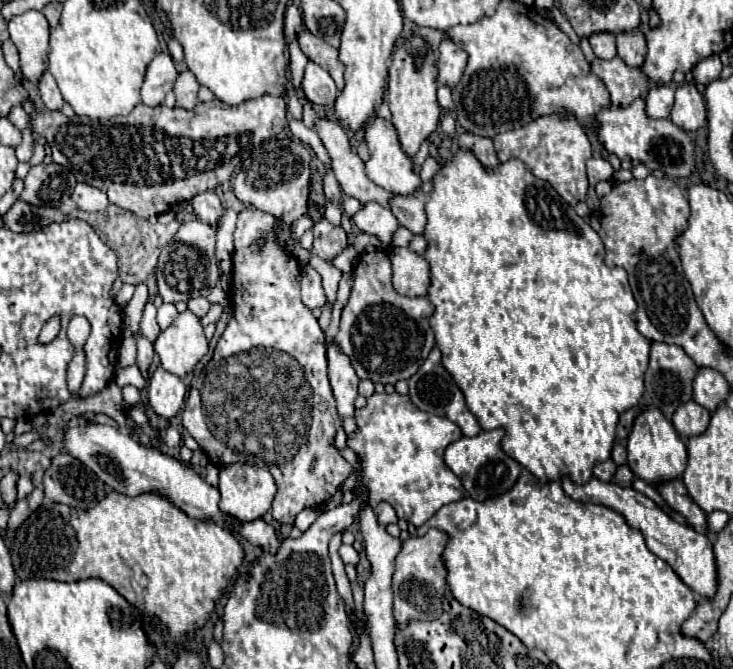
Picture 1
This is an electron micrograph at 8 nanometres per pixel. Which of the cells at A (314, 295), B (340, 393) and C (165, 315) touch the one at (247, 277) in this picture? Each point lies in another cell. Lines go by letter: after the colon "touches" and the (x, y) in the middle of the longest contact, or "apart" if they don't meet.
A: touches (300, 291)
B: touches (330, 385)
C: apart

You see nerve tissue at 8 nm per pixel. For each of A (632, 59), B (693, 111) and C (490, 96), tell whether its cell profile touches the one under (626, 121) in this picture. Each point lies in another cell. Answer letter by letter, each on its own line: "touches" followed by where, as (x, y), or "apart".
A: apart
B: touches (678, 126)
C: touches (600, 112)

